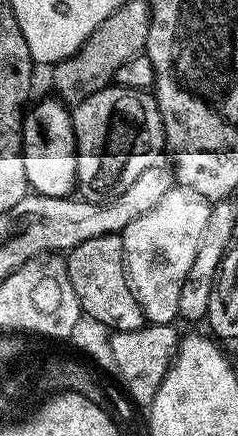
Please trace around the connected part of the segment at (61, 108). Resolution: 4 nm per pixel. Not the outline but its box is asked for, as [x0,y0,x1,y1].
[22,101,78,198]

